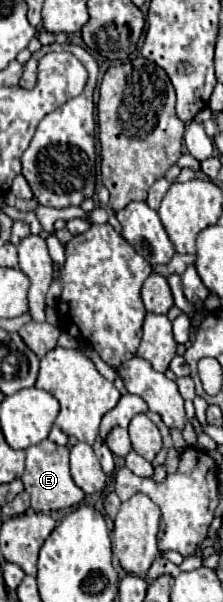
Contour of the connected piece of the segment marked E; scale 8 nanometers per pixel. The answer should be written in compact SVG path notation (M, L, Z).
M43 440L39 446L31 446L25 450L27 452L27 470L23 474L23 484L25 490L31 494L31 508L37 512L49 512L49 510L61 510L61 508L71 508L83 502L83 490L73 482L69 474L69 448L67 446L57 446L51 440Z

